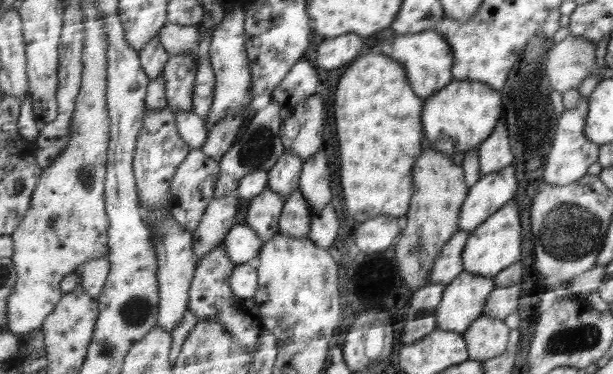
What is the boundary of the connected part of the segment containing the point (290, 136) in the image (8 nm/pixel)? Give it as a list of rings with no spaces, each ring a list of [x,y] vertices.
[[[314,93],[284,115],[281,140],[286,152],[298,154],[305,163],[323,146],[325,128],[324,98]]]

